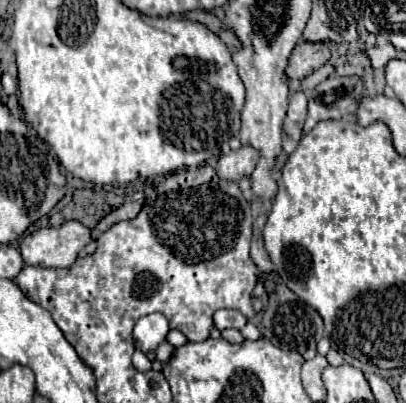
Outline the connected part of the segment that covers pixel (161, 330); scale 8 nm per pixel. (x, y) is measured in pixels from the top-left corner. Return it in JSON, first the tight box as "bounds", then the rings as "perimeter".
{"bounds":[133,314,169,352],"perimeter":[[[147,314],[135,322],[133,342],[141,352],[153,352],[161,342],[165,342],[169,334],[169,322],[163,314]]]}

